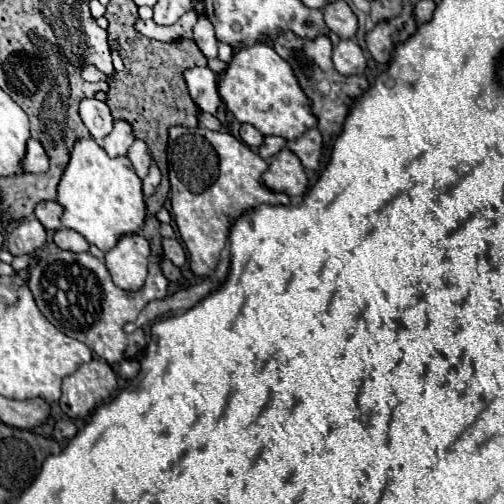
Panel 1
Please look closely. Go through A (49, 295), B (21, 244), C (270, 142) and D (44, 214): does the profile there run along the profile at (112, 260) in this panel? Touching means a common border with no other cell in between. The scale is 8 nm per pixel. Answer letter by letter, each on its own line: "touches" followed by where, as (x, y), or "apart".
A: touches (121, 287)
B: apart
C: apart
D: apart

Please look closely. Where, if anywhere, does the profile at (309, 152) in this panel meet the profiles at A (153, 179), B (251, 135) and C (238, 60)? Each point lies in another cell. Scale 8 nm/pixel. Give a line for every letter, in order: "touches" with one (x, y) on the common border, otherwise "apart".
A: apart
B: apart
C: touches (302, 134)

